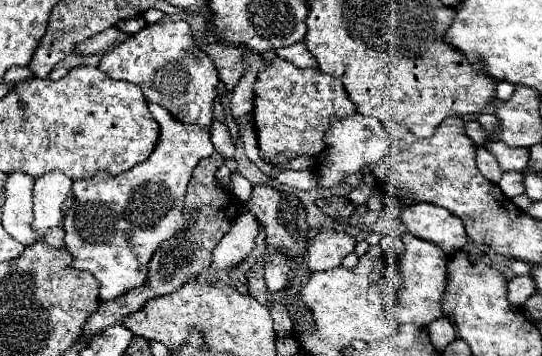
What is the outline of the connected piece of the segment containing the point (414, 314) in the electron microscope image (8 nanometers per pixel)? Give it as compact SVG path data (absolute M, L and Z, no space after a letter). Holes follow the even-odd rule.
M409 232L403 234L403 240L407 244L405 252L401 256L403 288L399 292L399 300L393 306L387 306L387 310L389 310L391 318L395 318L397 324L413 322L413 324L419 324L419 326L429 326L433 320L443 316L443 312L441 312L441 292L445 288L445 274L447 274L445 268L447 268L447 258L449 256L439 246L433 246L427 240L415 238ZM413 256L415 256L415 266L413 266Z

